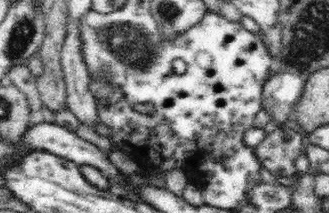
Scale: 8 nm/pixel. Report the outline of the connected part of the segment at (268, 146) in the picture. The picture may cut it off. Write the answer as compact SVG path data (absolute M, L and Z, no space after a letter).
M290 128L274 130L253 147L258 161L275 176L290 177L298 173L294 160L303 154L306 138Z

